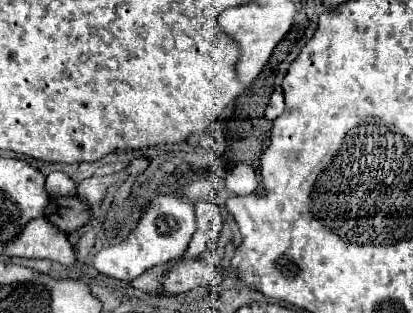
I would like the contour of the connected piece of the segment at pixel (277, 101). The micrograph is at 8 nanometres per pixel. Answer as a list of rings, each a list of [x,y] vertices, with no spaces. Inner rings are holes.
[[[274,91],[269,99],[268,105],[265,109],[264,116],[266,119],[272,121],[283,113],[285,110],[285,101],[283,93]]]

